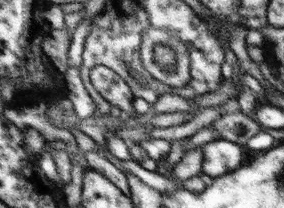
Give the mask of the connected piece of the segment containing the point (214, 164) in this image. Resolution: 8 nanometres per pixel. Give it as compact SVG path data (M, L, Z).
M215 139L201 146L203 165L201 172L206 178L218 177L238 170L246 163L242 145L229 140Z

